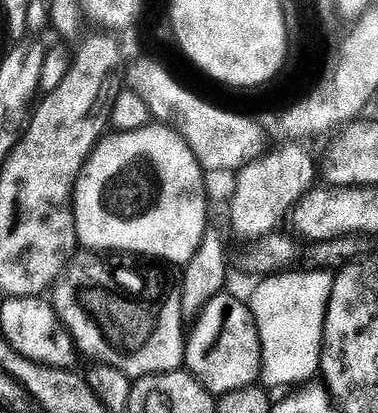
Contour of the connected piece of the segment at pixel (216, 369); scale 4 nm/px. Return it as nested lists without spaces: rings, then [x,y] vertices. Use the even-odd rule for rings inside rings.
[[[228,292],[210,300],[195,319],[196,327],[191,327],[186,338],[186,366],[190,373],[211,393],[219,396],[229,394],[243,386],[253,385],[261,377],[261,343],[256,322],[249,310],[247,301],[239,302],[231,298]]]

